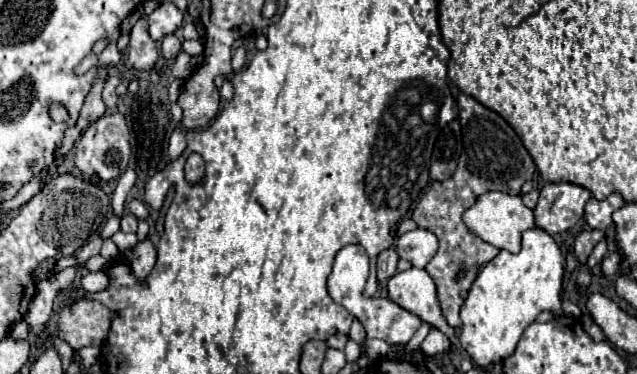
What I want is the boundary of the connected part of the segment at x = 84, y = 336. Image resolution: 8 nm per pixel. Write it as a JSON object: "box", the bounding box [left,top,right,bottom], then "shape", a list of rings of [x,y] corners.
{"box":[60,299,114,351],"shape":[[[80,299],[60,313],[60,337],[74,351],[94,345],[100,347],[112,327],[114,313],[96,299]]]}

